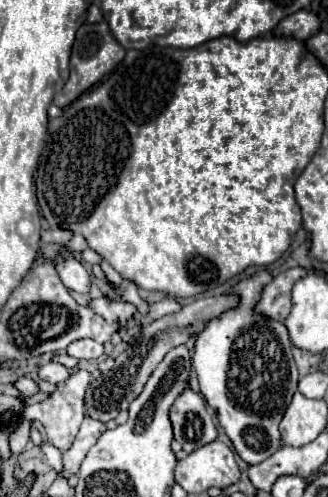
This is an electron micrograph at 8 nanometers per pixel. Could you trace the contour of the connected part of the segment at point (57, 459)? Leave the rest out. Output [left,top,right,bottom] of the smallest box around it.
[39,442,61,466]

